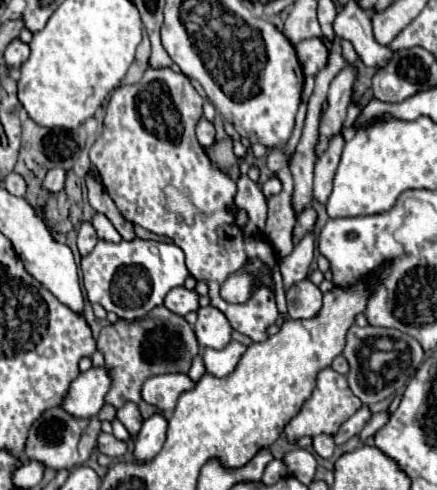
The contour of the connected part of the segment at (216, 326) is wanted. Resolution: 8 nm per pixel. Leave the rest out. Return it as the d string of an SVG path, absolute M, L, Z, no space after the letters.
M206 306L198 310L198 320L196 320L196 338L200 342L200 346L204 348L224 348L230 342L230 334L232 328L226 320L226 316L214 308L214 306Z

